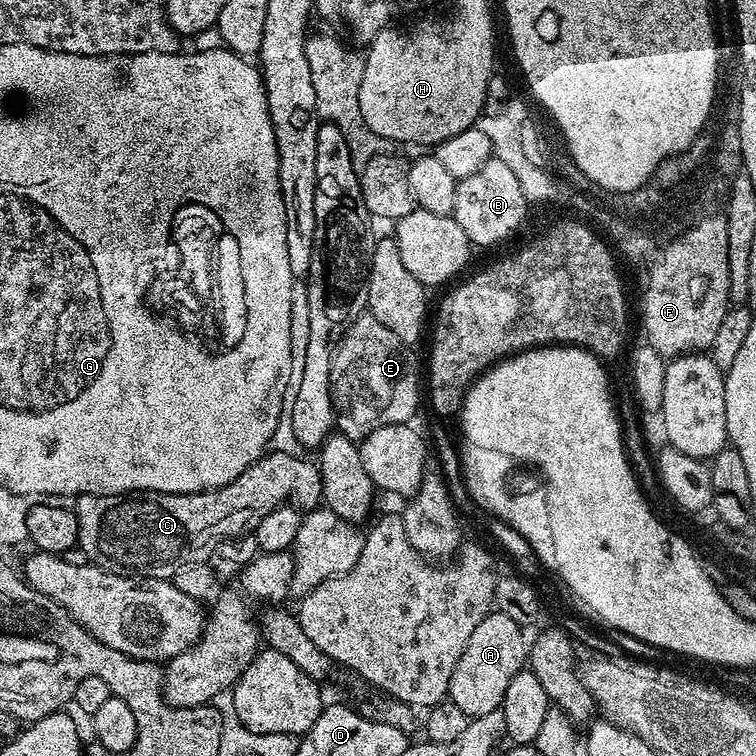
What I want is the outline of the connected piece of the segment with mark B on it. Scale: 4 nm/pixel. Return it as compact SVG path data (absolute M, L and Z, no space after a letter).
M493 158L474 170L474 174L456 182L451 217L458 222L458 226L462 226L462 230L466 230L469 244L477 249L492 248L523 226L528 209L529 200L523 196L522 186L510 170L507 159Z

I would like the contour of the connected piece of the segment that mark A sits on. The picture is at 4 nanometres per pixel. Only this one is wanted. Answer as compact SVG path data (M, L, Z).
M499 610L489 612L482 622L474 629L474 634L470 634L470 642L466 642L466 650L462 650L462 658L458 658L458 666L454 666L454 674L450 676L450 686L448 687L447 699L454 702L454 706L462 709L462 714L468 717L481 716L491 712L501 711L506 689L510 686L510 681L514 674L518 674L525 667L528 659L529 641L524 641L525 629L510 614L502 614Z

